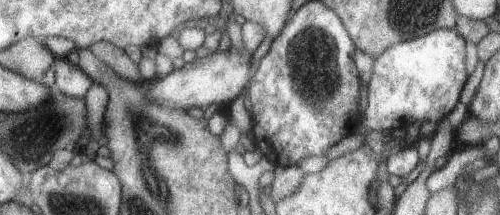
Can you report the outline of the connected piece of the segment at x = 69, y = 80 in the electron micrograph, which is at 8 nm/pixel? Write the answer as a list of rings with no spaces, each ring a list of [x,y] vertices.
[[[57,57],[55,62],[58,90],[66,96],[86,98],[95,80],[80,65],[70,62],[70,59]]]

